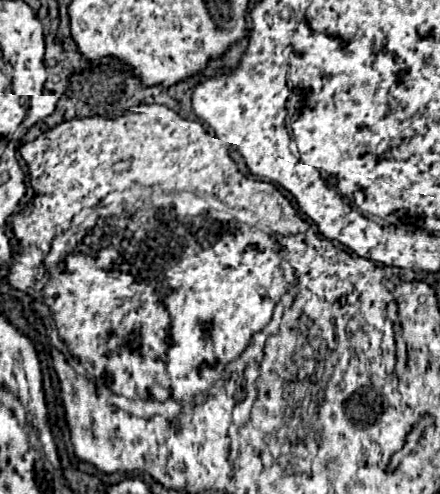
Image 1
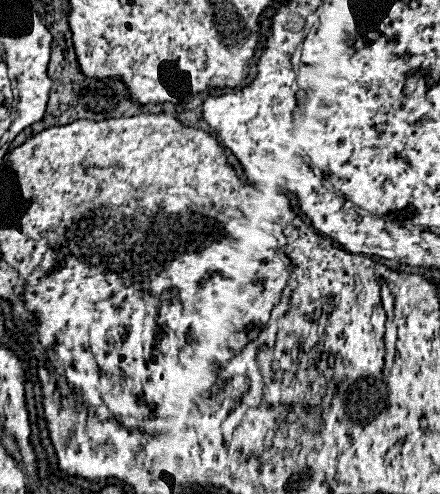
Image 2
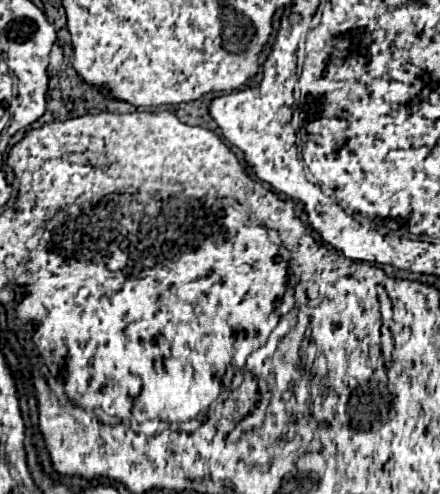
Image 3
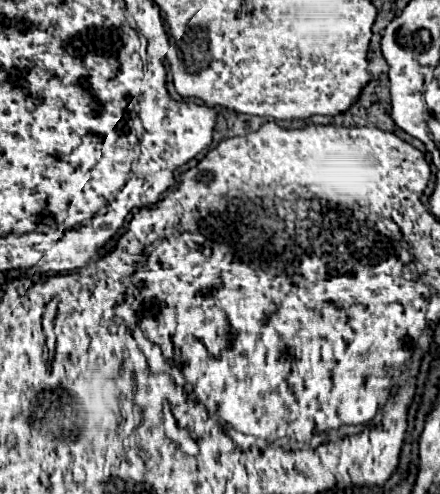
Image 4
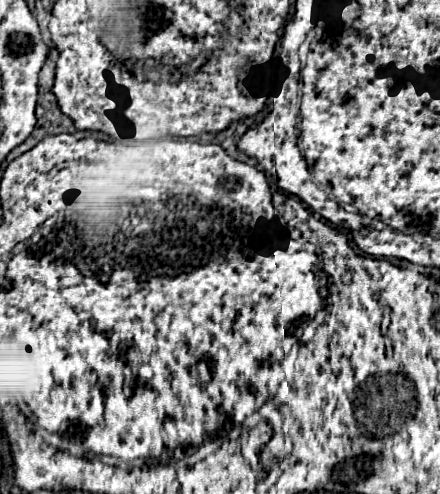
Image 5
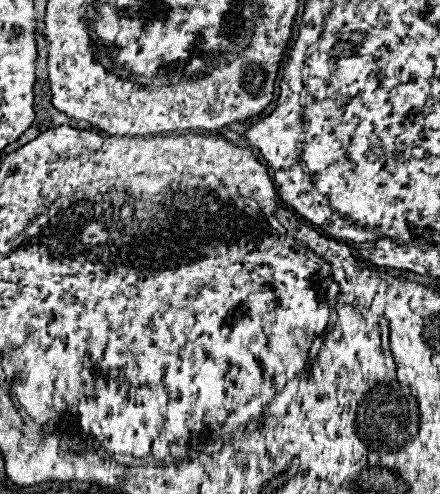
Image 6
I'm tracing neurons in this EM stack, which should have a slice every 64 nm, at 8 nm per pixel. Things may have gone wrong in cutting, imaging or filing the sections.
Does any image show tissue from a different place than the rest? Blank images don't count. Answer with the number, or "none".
none

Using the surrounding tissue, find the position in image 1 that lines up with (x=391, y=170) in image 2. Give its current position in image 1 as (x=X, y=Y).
(x=380, y=173)

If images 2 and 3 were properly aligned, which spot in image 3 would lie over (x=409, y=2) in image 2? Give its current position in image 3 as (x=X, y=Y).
(x=407, y=7)

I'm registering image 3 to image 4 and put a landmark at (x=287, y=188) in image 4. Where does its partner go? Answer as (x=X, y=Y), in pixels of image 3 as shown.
(x=147, y=181)

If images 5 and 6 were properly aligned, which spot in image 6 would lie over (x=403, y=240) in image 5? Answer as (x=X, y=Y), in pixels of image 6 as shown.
(x=403, y=250)

